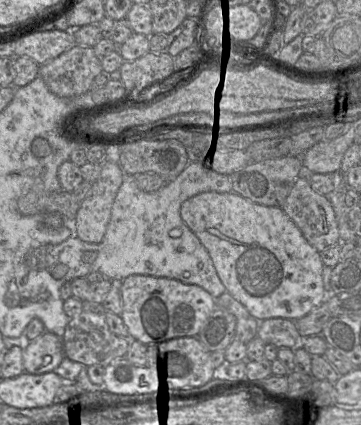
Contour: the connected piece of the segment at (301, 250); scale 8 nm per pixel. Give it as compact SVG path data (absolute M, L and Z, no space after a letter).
M233 191L203 192L182 203L180 216L207 250L226 291L259 322L270 318L298 320L327 300L320 252L308 243L281 207L257 204Z

